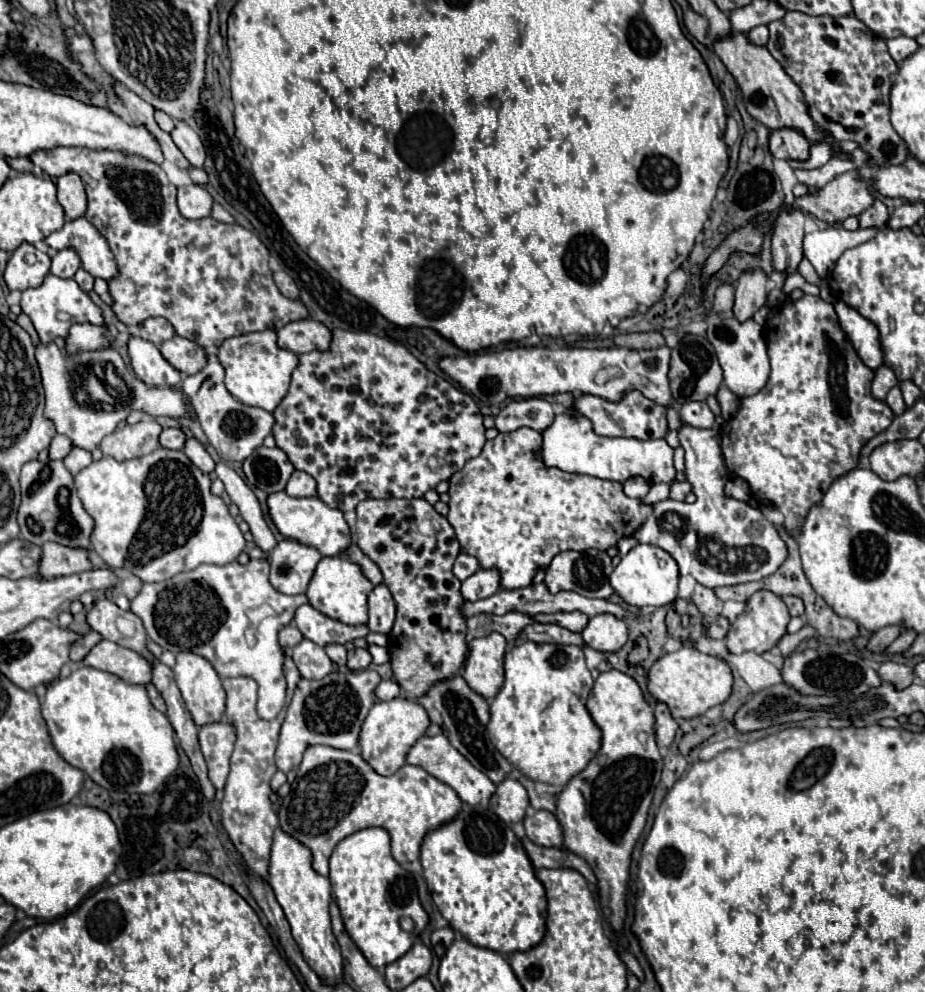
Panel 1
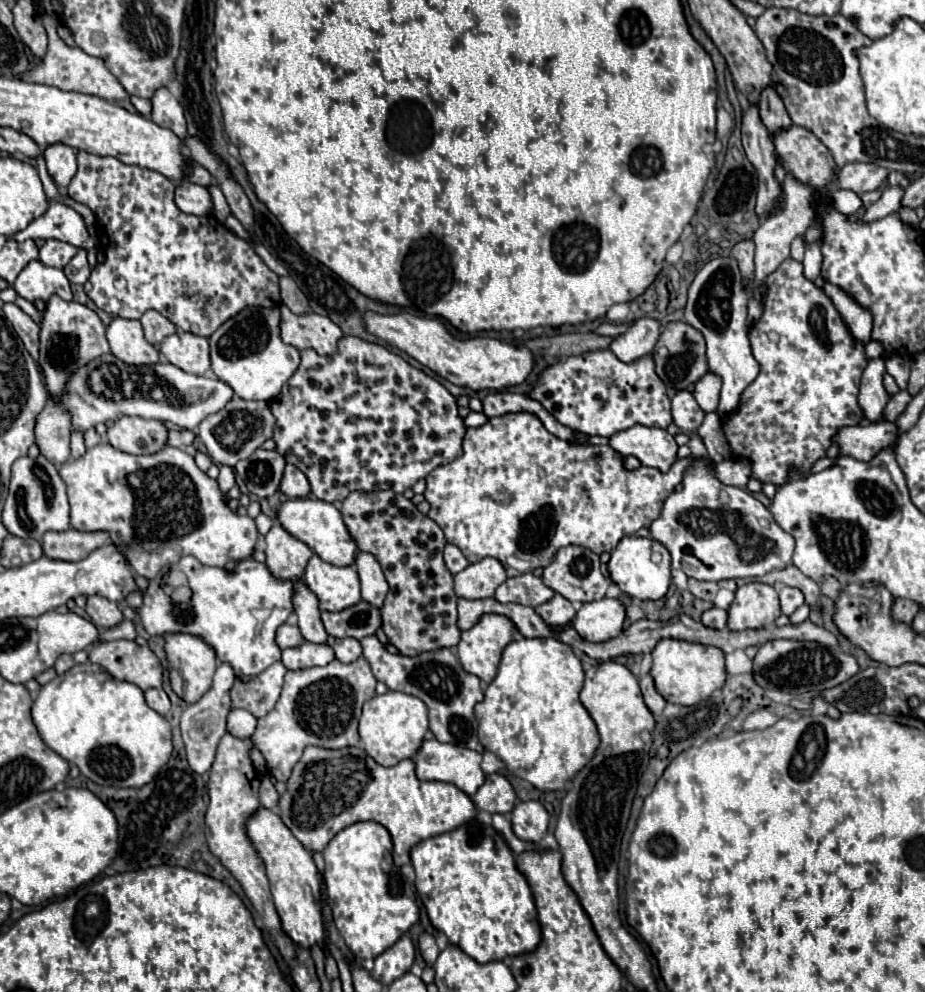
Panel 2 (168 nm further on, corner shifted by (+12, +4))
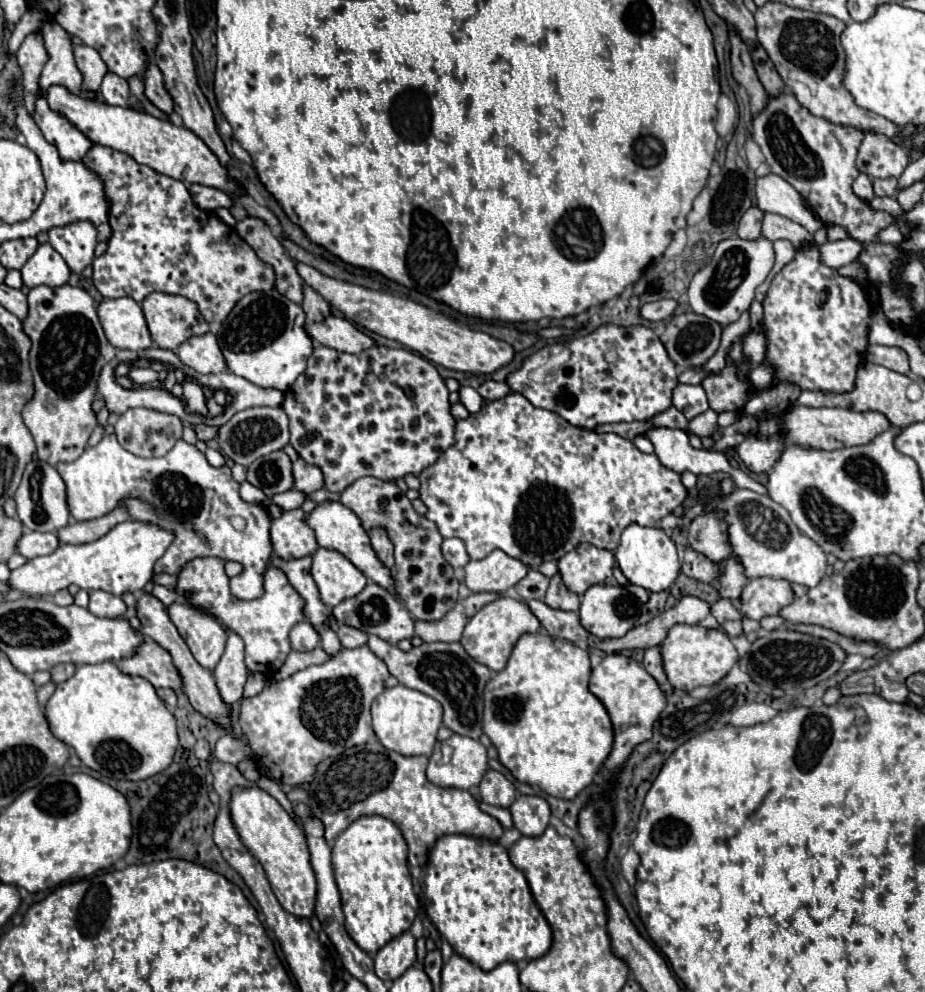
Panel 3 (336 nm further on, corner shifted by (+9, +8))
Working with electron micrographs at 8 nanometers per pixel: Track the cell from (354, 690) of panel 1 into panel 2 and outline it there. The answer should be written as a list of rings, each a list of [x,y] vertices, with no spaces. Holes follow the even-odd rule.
[[[358,658],[352,664],[332,660],[322,668],[290,670],[284,678],[282,694],[272,712],[258,720],[252,742],[262,752],[270,774],[286,782],[294,764],[300,760],[302,750],[310,744],[322,748],[360,746],[358,718],[362,704],[376,694],[376,680],[370,664]]]

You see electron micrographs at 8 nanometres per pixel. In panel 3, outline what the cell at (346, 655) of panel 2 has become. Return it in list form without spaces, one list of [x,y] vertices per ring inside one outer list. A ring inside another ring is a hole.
[[[347,624],[339,626],[337,636],[339,636],[343,648],[359,648],[359,646],[367,644],[367,634],[357,630],[357,628],[353,628],[353,626],[347,626]]]

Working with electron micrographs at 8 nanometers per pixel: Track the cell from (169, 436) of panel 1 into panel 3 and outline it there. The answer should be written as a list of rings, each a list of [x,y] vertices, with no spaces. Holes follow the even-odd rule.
[[[199,424],[199,426],[195,426],[195,432],[197,432],[197,438],[199,440],[203,440],[203,442],[209,442],[209,440],[213,440],[213,438],[217,438],[217,428],[213,428],[213,426],[205,426],[205,424]]]

